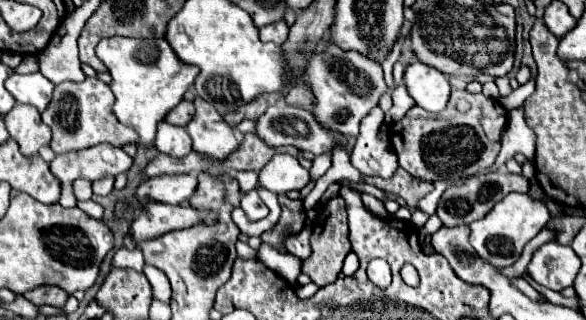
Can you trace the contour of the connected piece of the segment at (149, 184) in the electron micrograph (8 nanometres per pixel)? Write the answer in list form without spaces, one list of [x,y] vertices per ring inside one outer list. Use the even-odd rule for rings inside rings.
[[[165,174],[147,178],[137,188],[137,206],[141,206],[145,196],[157,198],[159,202],[181,204],[183,200],[191,200],[197,190],[197,178],[193,174]]]

